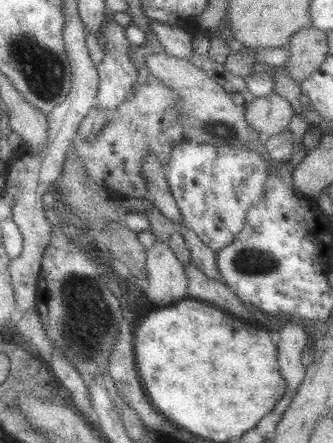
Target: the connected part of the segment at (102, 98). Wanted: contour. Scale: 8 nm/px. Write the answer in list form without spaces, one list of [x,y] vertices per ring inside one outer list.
[[[110,19],[102,33],[106,56],[98,64],[102,77],[98,107],[116,110],[131,98],[131,90],[141,74],[129,56],[134,45],[128,39],[127,29]]]

